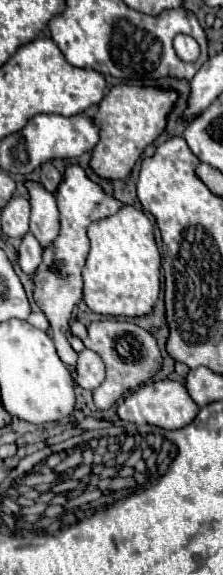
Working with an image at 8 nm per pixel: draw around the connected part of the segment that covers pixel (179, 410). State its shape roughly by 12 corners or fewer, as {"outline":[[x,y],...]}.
{"outline":[[153,381],[125,397],[119,417],[163,429],[189,425],[199,407],[185,385]]}

